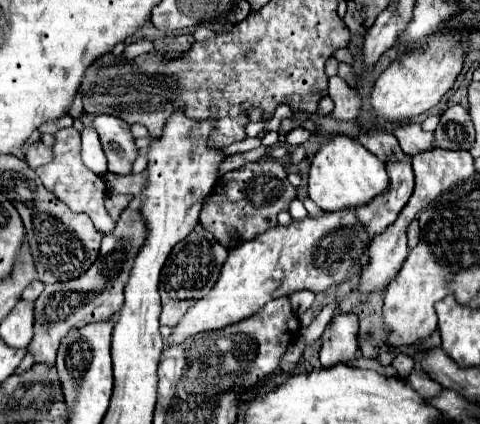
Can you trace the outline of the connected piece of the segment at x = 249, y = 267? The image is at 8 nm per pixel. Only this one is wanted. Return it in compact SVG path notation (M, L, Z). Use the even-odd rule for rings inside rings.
M323 213L317 219L307 217L303 221L293 221L289 227L279 225L269 229L255 237L255 241L247 241L229 251L215 287L207 297L195 301L195 305L187 309L173 327L173 333L165 339L165 347L179 345L197 333L223 329L251 317L275 297L291 295L299 289L315 293L327 291L339 277L343 277L343 273L347 273L347 269L351 269L355 257L359 257L359 265L363 267L367 249L363 249L363 229L359 229L355 213ZM359 253L363 253L363 257L359 257Z

